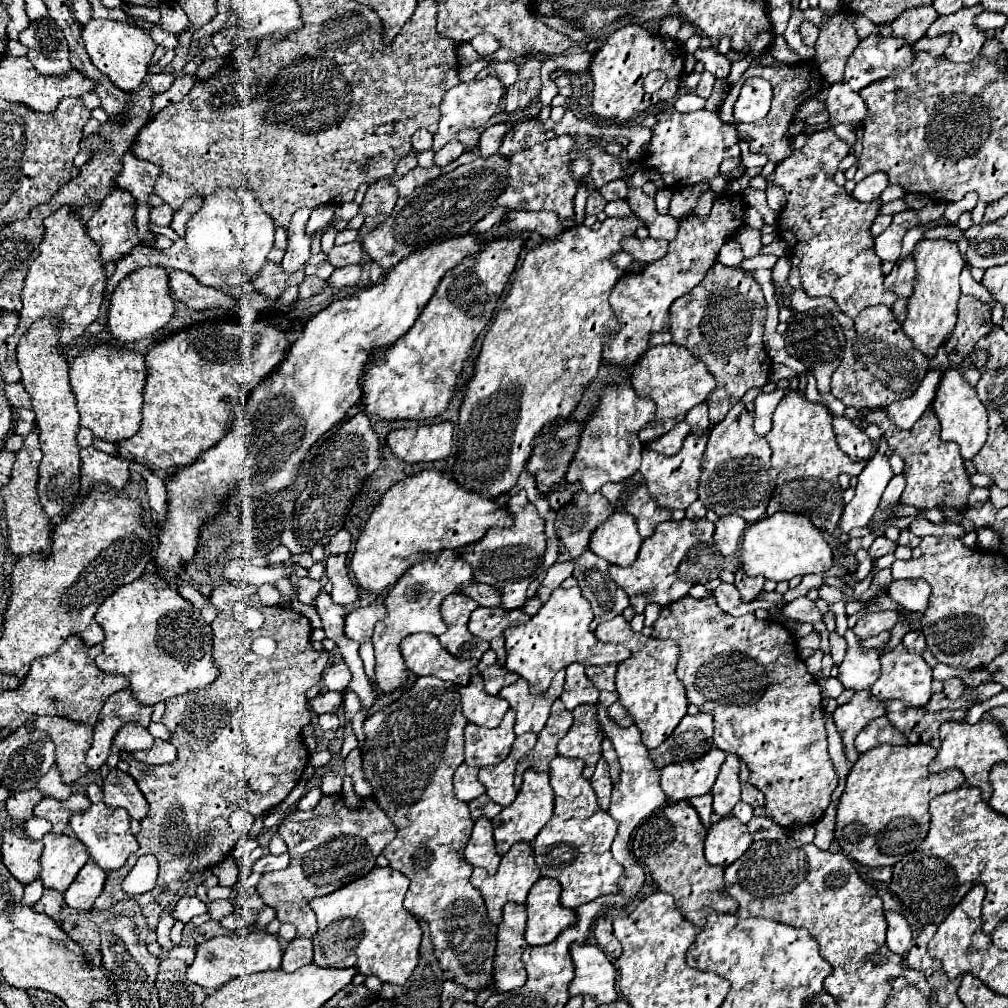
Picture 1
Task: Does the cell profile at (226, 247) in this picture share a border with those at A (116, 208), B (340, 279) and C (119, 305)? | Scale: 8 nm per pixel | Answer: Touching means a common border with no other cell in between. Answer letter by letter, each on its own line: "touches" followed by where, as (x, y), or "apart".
A: touches (129, 252)
B: apart
C: touches (130, 274)

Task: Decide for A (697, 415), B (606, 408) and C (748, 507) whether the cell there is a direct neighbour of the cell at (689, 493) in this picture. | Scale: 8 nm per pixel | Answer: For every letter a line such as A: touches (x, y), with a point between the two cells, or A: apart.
A: touches (699, 433)
B: touches (641, 459)
C: touches (700, 464)

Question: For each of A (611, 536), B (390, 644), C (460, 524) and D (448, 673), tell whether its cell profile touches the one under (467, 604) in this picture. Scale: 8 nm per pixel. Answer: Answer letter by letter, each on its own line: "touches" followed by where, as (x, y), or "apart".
A: apart
B: touches (440, 613)
C: apart
D: touches (451, 652)

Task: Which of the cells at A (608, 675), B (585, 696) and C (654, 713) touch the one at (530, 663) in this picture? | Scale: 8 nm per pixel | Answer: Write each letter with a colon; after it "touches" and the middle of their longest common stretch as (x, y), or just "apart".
A: touches (602, 665)
B: touches (575, 662)
C: touches (615, 643)

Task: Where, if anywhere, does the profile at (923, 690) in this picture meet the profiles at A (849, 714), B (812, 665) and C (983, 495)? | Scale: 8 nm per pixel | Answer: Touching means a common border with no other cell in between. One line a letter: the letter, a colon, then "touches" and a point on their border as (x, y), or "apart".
A: touches (875, 696)
B: apart
C: apart

